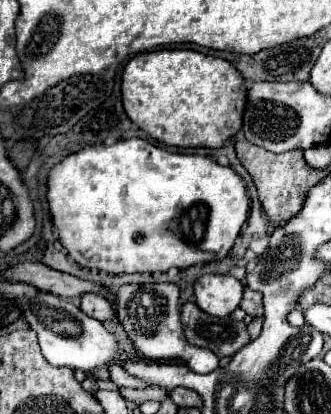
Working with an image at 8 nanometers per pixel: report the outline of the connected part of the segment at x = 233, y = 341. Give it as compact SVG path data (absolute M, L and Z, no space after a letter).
M186 302L182 306L180 320L188 342L212 350L214 354L218 354L218 358L234 356L236 350L240 350L250 342L244 322L236 322L230 316L216 318L204 314L194 302Z

